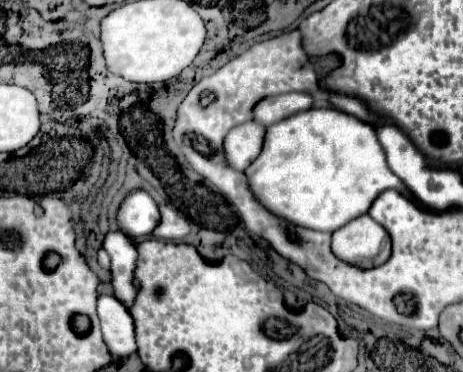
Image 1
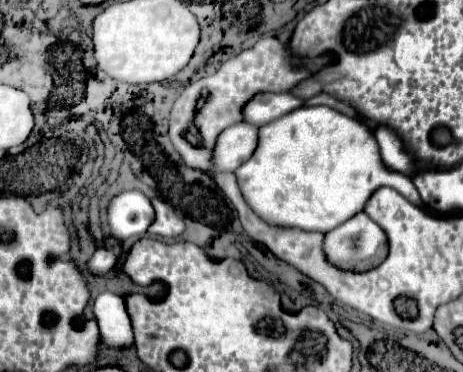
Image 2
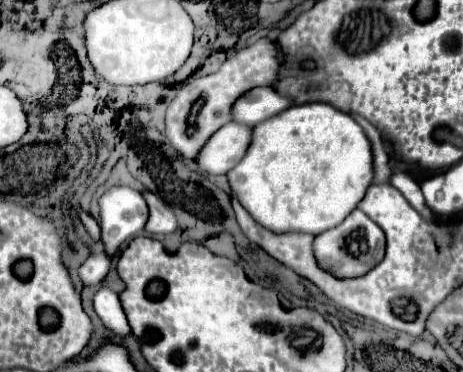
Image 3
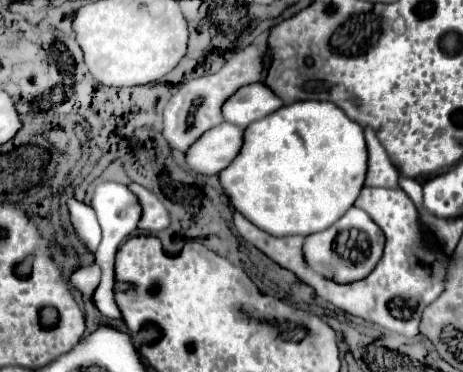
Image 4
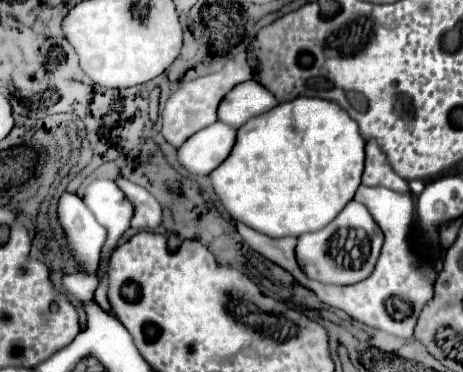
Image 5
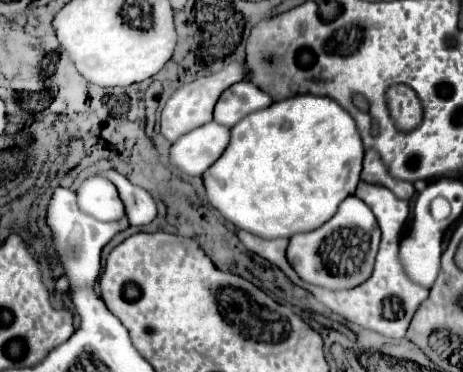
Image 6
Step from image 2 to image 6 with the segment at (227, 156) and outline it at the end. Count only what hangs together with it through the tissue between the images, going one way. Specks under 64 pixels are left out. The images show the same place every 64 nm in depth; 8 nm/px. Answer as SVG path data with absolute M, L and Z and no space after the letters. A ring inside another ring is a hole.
M208 122L172 144L170 162L190 176L202 176L222 156L228 140L230 128Z

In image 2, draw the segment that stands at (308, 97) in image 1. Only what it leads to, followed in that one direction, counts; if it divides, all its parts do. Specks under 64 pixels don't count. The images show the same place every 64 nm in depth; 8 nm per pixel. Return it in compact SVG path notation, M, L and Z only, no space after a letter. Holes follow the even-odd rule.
M258 94L244 106L244 120L254 126L264 126L296 108L302 108L304 100L294 94Z

